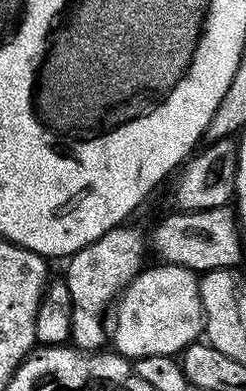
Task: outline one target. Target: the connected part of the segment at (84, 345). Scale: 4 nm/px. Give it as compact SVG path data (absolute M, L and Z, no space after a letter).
M130 223L117 225L112 231L108 231L104 235L100 235L100 239L96 239L92 243L88 243L88 247L84 247L80 251L70 254L65 262L66 273L64 280L68 283L68 291L72 291L72 331L70 332L70 341L77 348L83 351L98 351L103 348L102 345L108 341L108 325L102 322L102 316L117 302L121 292L126 286L130 285L135 277L142 272L146 261L146 249L148 253L148 237L141 233L138 229L133 229Z

